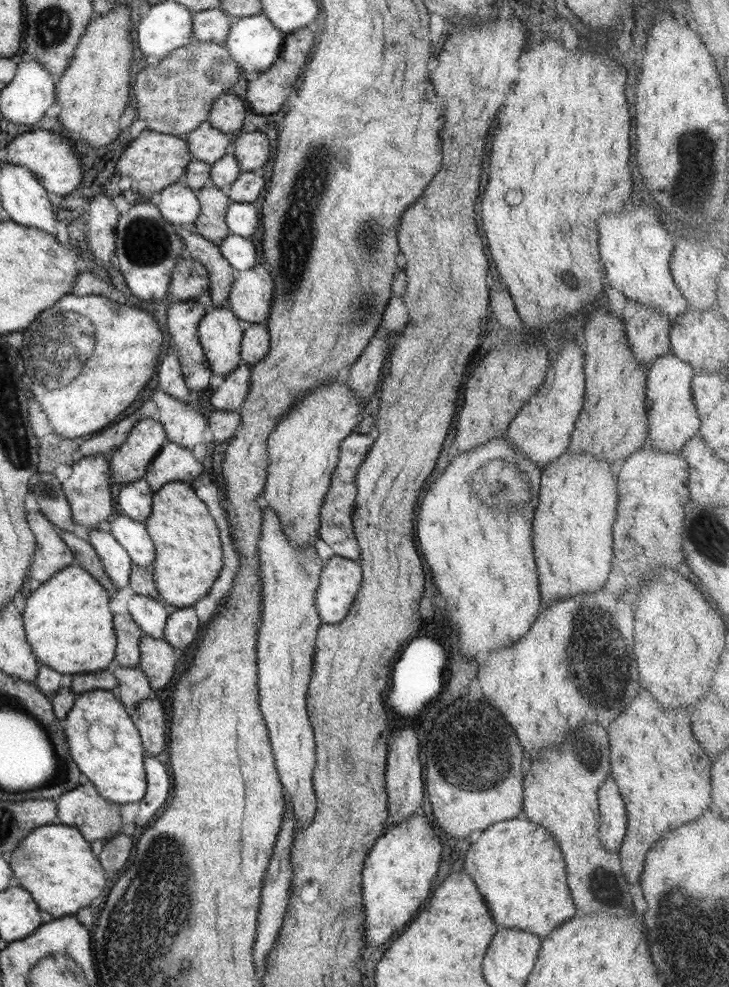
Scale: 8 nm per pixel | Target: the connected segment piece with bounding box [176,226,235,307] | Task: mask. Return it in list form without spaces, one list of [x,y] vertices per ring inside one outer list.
[[[176,226],[176,232],[178,232],[182,244],[190,251],[192,258],[198,260],[200,264],[204,264],[209,277],[212,304],[214,307],[222,307],[222,303],[229,298],[235,269],[221,255],[219,246],[201,234],[190,233],[182,226]]]

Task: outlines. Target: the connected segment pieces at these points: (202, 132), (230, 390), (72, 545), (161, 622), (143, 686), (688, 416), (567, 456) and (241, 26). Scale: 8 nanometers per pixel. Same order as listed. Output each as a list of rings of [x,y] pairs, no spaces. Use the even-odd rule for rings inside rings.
[[[208,121],[202,122],[186,137],[188,148],[192,159],[196,159],[206,164],[212,164],[226,154],[226,146],[230,144],[232,138]]]
[[[240,363],[213,392],[210,402],[214,410],[239,411],[250,388],[251,365]]]
[[[58,529],[58,534],[62,537],[63,542],[71,549],[74,554],[75,564],[86,569],[112,596],[118,588],[112,584],[112,580],[108,578],[102,562],[94,550],[94,548],[84,539],[74,535],[73,532],[68,532]]]
[[[133,592],[128,599],[127,611],[134,622],[143,630],[143,633],[155,639],[163,638],[169,615],[161,599]]]
[[[113,666],[111,669],[118,680],[118,688],[114,693],[130,712],[140,701],[154,696],[154,690],[150,686],[148,677],[138,666]]]
[[[669,350],[654,359],[646,369],[646,411],[648,412],[647,444],[658,451],[680,451],[684,443],[698,433],[700,415],[692,398],[691,380],[696,371]]]
[[[566,450],[558,459],[548,463],[546,467],[542,468],[542,476],[540,478],[539,500],[538,506],[534,512],[532,525],[532,546],[535,555],[535,563],[537,564],[537,571],[539,576],[539,591],[541,594],[541,601],[543,607],[548,607],[552,602],[558,601],[562,596],[576,595],[578,593],[591,593],[602,586],[606,585],[606,580],[612,580],[612,562],[615,562],[615,554],[613,552],[613,524],[616,518],[616,510],[618,508],[618,479],[612,473],[612,463],[608,461],[598,461],[596,456],[590,453],[570,453]]]
[[[260,13],[233,18],[224,43],[242,70],[261,74],[278,60],[286,35]]]

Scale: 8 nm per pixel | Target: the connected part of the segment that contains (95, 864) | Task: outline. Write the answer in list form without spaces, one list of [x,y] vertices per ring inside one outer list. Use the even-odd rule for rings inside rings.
[[[55,822],[36,827],[26,838],[20,839],[18,848],[11,851],[11,860],[8,864],[11,866],[18,885],[30,892],[39,909],[49,912],[53,918],[62,918],[76,914],[80,908],[88,908],[95,898],[104,892],[104,888],[108,885],[106,873],[117,872],[126,866],[126,862],[132,854],[132,848],[135,847],[135,841],[134,837],[124,835],[124,833],[113,836],[104,841],[97,858],[90,848],[91,842],[87,841],[77,828]]]

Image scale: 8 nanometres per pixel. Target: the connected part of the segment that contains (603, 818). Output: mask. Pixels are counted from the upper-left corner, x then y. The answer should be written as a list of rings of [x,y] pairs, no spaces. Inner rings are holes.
[[[610,774],[607,780],[608,782],[598,789],[599,836],[604,848],[617,854],[626,836],[627,810],[618,792],[618,786],[614,784]]]

